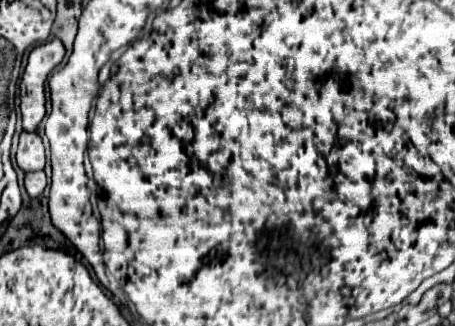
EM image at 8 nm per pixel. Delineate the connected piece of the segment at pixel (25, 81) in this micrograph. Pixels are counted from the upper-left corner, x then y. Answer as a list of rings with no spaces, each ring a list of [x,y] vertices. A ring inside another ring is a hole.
[[[50,39],[36,45],[28,55],[28,65],[20,81],[20,111],[26,131],[36,131],[42,121],[44,109],[44,81],[52,69],[56,69],[66,55],[66,49],[60,39]]]

